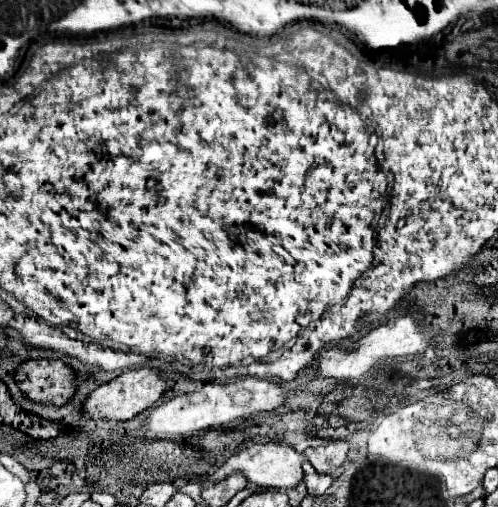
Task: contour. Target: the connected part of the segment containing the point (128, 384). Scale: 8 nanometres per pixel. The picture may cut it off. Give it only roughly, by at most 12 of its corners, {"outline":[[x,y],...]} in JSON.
{"outline":[[126,372],[90,392],[88,420],[130,420],[166,390],[162,372]]}

